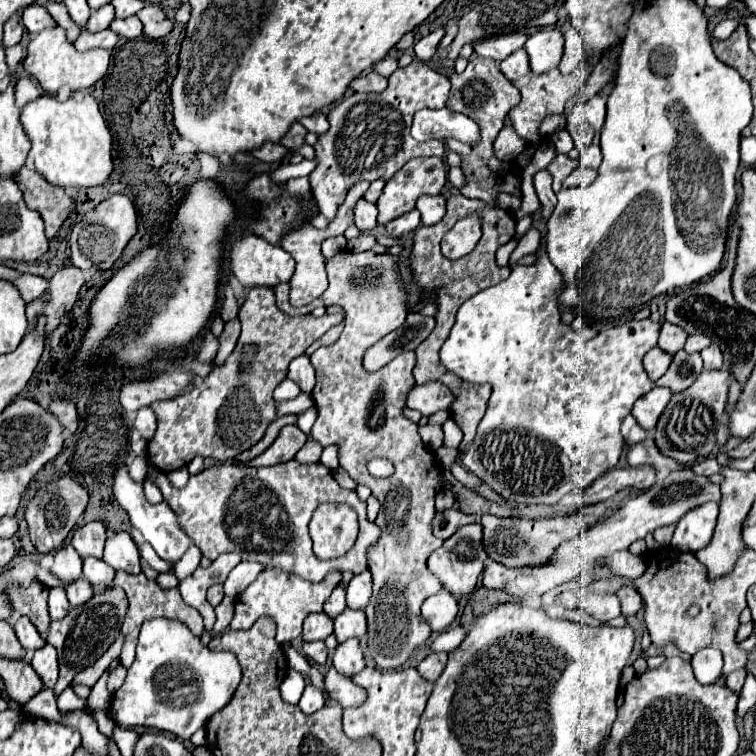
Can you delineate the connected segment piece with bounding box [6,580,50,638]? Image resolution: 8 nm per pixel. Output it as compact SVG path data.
M34 580L28 588L24 586L12 586L6 590L6 596L10 600L12 612L18 616L28 616L30 622L38 628L40 636L46 638L48 626L50 626L50 614L48 614L48 588Z

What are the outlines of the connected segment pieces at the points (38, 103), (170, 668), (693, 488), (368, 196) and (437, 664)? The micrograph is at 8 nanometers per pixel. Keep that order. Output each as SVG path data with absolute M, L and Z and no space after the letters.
M42 95L35 101L29 102L23 108L20 121L32 142L30 156L34 160L34 168L52 184L60 188L94 188L108 180L108 176L114 172L114 158L112 158L112 146L114 136L100 112L98 100L94 96L84 96L82 100L74 97L66 102L60 102L56 96Z
M152 618L142 624L140 640L136 648L136 660L128 668L128 676L124 684L114 692L110 704L110 716L116 720L120 728L158 728L164 732L172 732L176 737L189 739L198 728L206 725L210 714L222 710L226 702L232 698L238 682L240 682L240 664L232 652L212 652L202 646L200 638L194 636L182 622Z
M692 470L682 472L670 472L664 480L656 482L652 488L636 496L634 500L628 500L616 514L608 516L606 520L594 524L588 528L586 534L576 536L572 540L562 542L554 556L540 566L522 566L522 568L506 568L498 562L488 562L484 568L484 586L504 590L510 596L532 596L532 594L544 594L564 582L576 580L584 570L592 568L592 564L598 564L612 556L616 550L626 550L632 542L644 538L648 532L654 532L660 526L676 524L686 512L690 512L696 506L702 506L704 502L720 502L720 484L710 482L706 476L698 476Z
M376 180L376 182L372 182L372 184L370 184L370 188L368 188L368 192L364 194L364 200L368 200L368 202L376 202L376 200L380 198L380 194L382 194L384 186L386 186L386 182L384 182L384 180Z
M430 652L424 660L420 660L420 664L416 668L424 678L438 680L438 676L442 674L446 662L448 662L448 654L446 652Z

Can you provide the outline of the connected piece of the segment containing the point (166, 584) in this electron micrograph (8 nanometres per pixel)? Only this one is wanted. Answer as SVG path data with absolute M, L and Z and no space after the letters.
M173 569L166 573L159 574L156 580L162 589L176 588L179 584Z

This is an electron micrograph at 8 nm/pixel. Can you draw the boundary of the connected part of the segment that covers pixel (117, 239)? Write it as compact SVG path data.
M114 194L76 222L70 232L70 262L80 270L110 270L136 232L136 208L124 194Z

